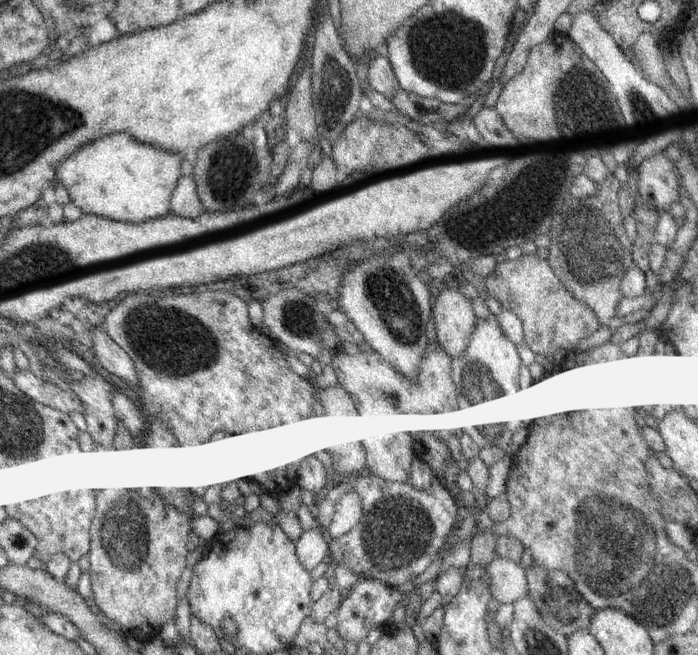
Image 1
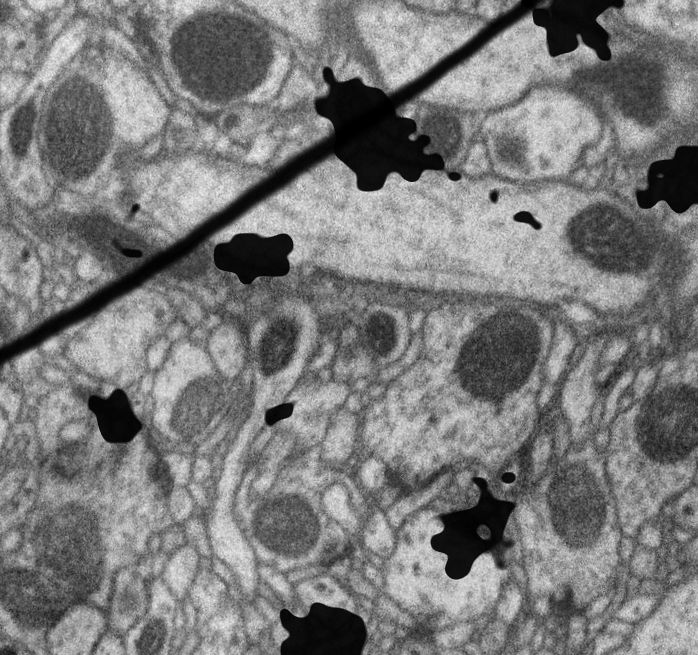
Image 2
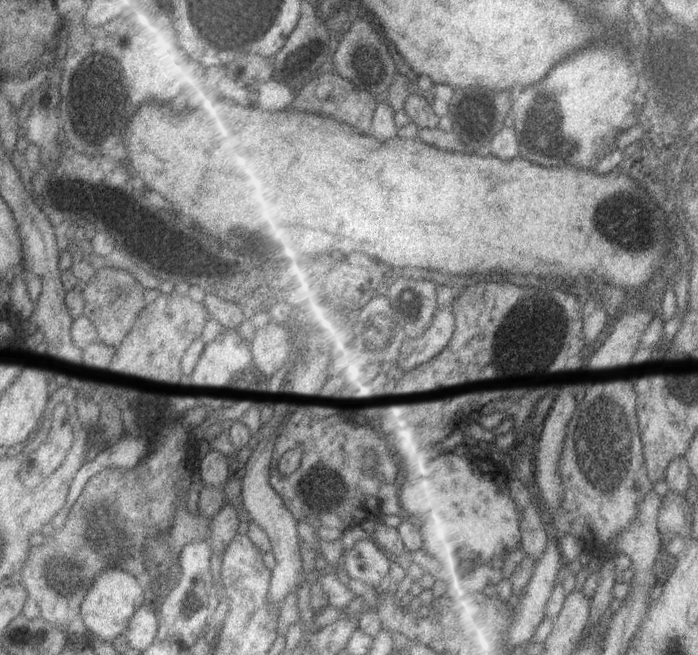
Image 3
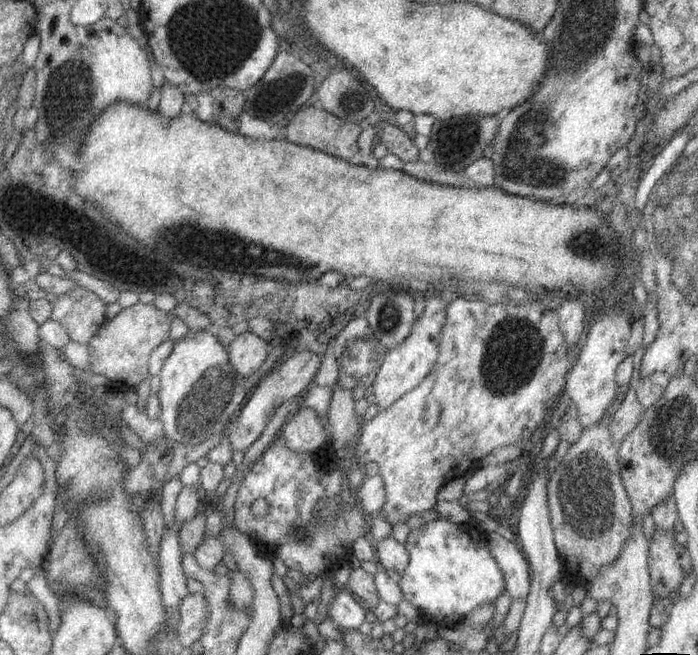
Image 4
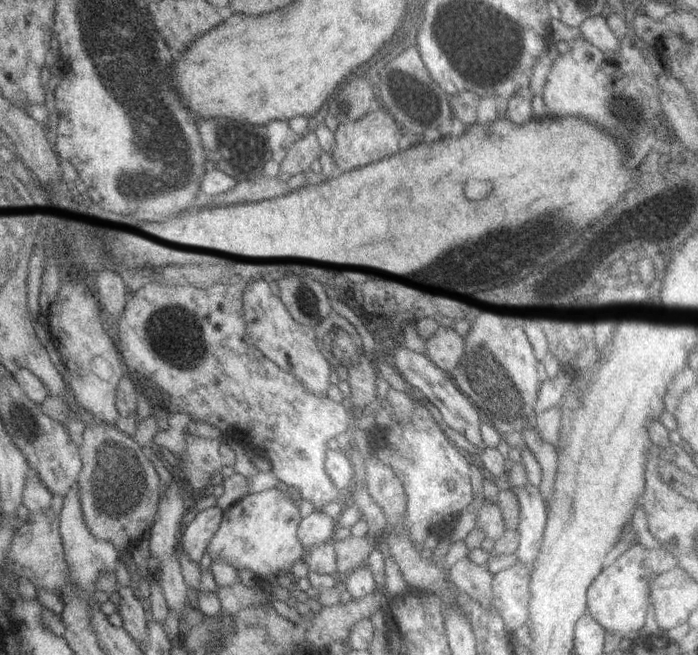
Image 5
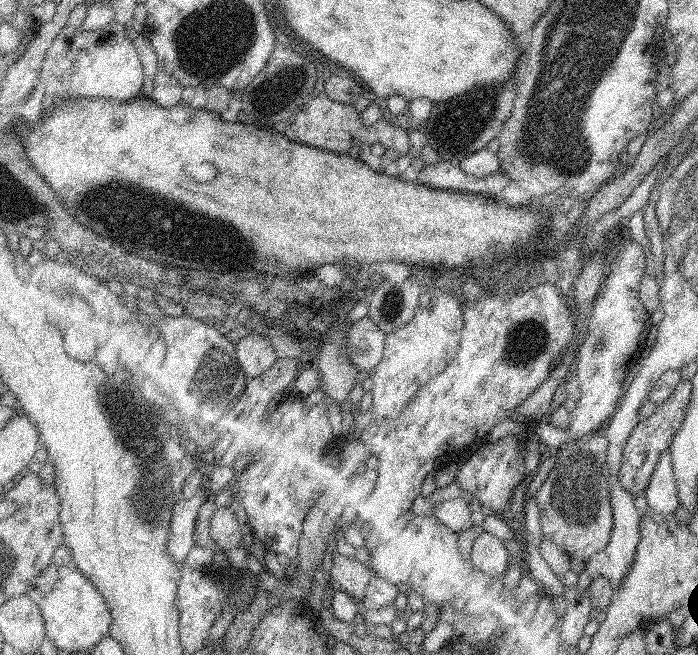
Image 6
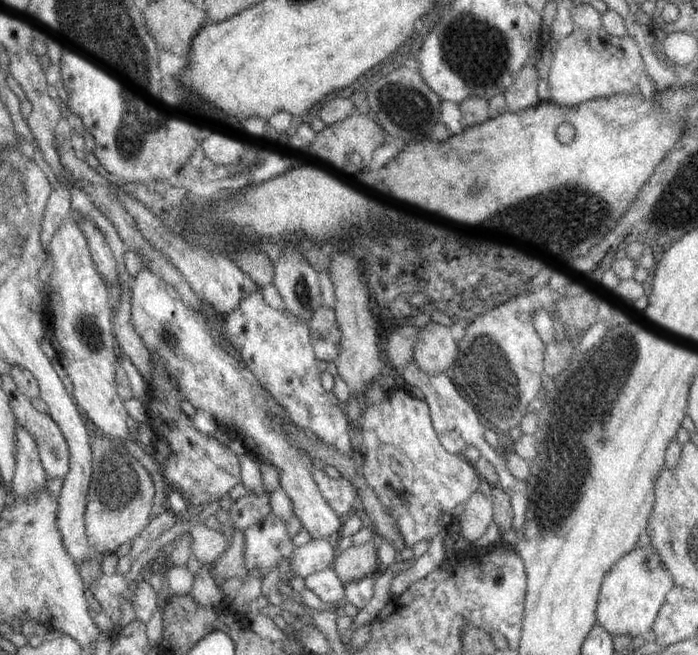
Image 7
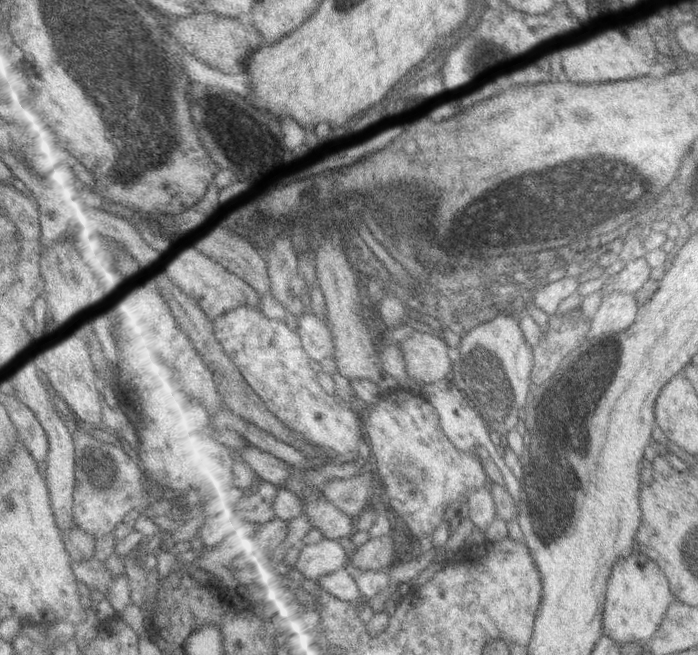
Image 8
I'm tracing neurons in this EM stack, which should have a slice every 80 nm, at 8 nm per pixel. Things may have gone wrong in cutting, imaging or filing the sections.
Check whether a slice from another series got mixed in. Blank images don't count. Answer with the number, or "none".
none

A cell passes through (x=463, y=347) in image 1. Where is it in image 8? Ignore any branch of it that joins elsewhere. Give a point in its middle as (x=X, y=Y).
(x=427, y=358)

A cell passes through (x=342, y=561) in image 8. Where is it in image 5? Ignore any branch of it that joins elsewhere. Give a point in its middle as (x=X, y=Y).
(x=315, y=530)

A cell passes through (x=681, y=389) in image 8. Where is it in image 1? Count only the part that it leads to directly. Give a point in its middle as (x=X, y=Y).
(x=686, y=444)

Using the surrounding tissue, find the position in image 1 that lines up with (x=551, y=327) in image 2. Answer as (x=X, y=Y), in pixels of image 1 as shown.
(x=103, y=316)

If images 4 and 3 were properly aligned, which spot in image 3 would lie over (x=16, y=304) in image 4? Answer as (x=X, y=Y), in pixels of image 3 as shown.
(x=52, y=296)

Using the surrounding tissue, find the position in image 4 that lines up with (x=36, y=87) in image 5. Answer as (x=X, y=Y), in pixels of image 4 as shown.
(x=666, y=67)

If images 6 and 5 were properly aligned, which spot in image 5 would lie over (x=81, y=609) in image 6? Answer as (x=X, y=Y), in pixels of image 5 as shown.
(x=616, y=584)

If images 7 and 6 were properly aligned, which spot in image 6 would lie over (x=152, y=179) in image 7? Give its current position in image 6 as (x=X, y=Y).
(x=553, y=190)

